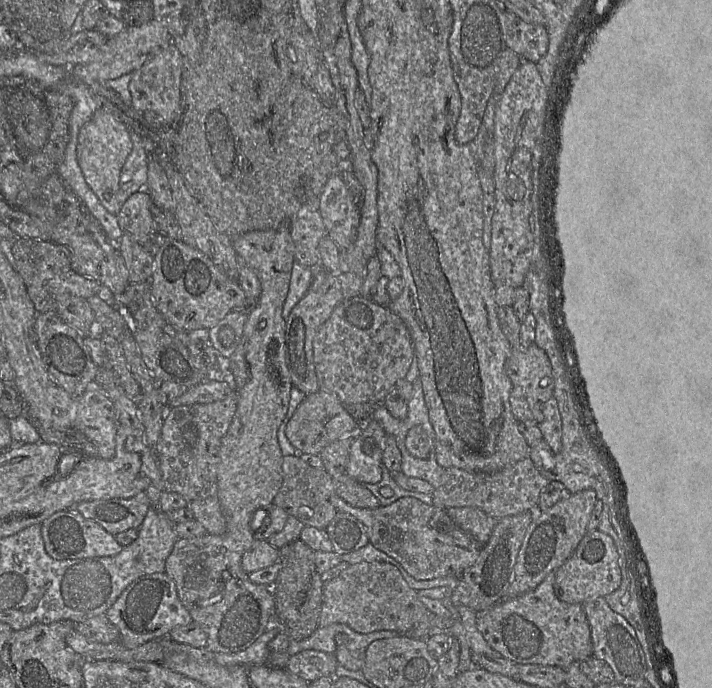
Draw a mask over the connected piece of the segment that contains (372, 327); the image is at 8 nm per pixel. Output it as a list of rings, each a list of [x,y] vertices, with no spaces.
[[[356,295],[336,306],[331,316],[320,326],[313,340],[313,361],[319,382],[320,390],[335,394],[343,403],[383,402],[387,394],[396,387],[399,379],[404,379],[414,358],[414,347],[410,332],[404,321],[387,307],[381,306],[370,297]]]

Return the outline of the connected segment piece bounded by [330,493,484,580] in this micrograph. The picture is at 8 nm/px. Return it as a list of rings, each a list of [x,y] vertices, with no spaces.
[[[335,493],[331,495],[330,502],[338,512],[358,519],[364,525],[370,543],[399,562],[416,580],[461,575],[475,563],[484,546],[461,529],[447,510],[427,505],[414,497],[402,497],[375,509],[353,507]]]

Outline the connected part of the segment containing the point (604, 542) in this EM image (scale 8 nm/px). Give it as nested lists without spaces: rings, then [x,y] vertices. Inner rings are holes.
[[[600,530],[587,531],[573,554],[555,571],[554,592],[568,604],[583,604],[605,597],[621,584],[621,556],[614,540]]]

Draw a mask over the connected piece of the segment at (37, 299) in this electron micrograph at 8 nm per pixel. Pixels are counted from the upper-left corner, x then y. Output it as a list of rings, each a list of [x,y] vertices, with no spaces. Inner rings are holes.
[[[21,237],[12,246],[14,269],[22,277],[29,298],[37,313],[57,310],[61,301],[70,297],[89,298],[96,295],[100,284],[89,277],[74,272],[70,265],[70,251],[52,241]]]

